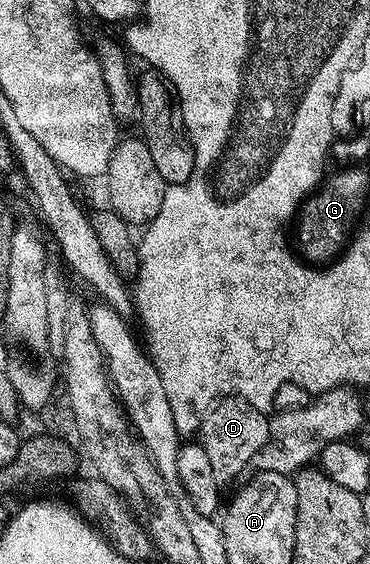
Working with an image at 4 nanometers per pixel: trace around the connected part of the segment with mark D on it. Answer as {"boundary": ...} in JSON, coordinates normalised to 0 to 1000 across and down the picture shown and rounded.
{"boundary":[[[614,704],[586,713],[562,732],[538,746],[538,787],[559,800],[570,830],[581,835],[581,849],[597,863],[614,862],[616,853],[630,853],[665,830],[681,826],[689,803],[724,785],[730,741],[703,732],[689,722],[678,722],[673,711],[657,711],[649,704]]]}

